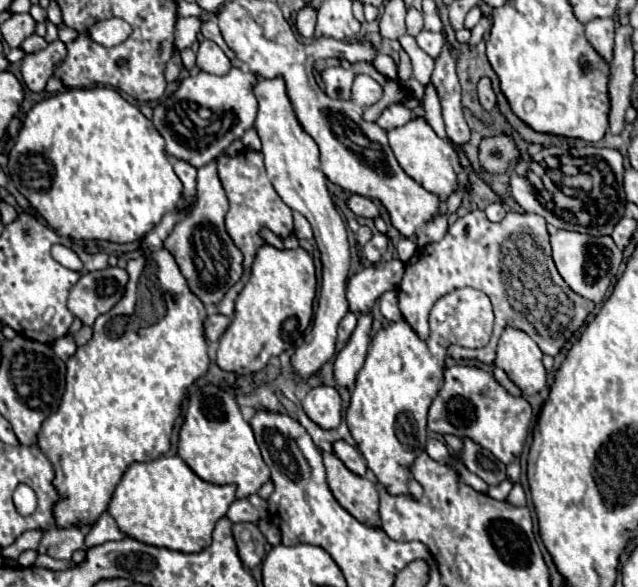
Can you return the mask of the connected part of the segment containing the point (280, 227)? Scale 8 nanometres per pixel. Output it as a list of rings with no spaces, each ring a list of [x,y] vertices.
[[[243,150],[233,158],[231,156],[219,156],[217,158],[217,168],[219,168],[219,178],[221,178],[221,184],[227,192],[227,196],[235,196],[229,202],[229,212],[225,216],[225,226],[229,230],[229,236],[233,238],[235,246],[245,256],[245,274],[243,274],[241,282],[237,282],[237,286],[233,286],[233,290],[229,290],[225,294],[225,298],[215,306],[219,314],[225,314],[225,316],[231,318],[233,310],[235,310],[235,298],[237,298],[241,286],[245,284],[245,278],[249,276],[249,266],[253,262],[253,254],[257,252],[257,246],[263,244],[263,240],[257,236],[259,228],[267,226],[277,236],[289,236],[293,232],[293,216],[291,216],[291,208],[277,196],[277,192],[273,190],[273,186],[269,182],[267,174],[265,174],[261,152]]]

